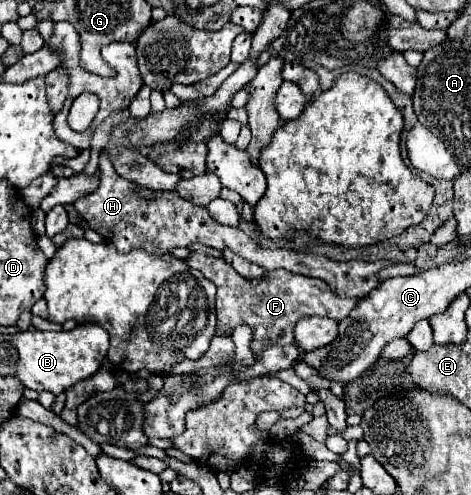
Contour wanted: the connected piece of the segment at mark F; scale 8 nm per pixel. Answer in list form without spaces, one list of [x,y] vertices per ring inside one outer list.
[[[190,253],[184,261],[192,269],[202,271],[202,275],[218,287],[218,293],[216,293],[216,317],[218,317],[216,335],[230,337],[238,325],[248,325],[254,335],[250,349],[258,357],[272,343],[276,343],[276,345],[294,343],[294,323],[298,319],[302,319],[306,315],[318,315],[318,317],[330,317],[330,319],[342,321],[358,303],[358,299],[334,295],[330,291],[330,287],[320,279],[296,275],[286,269],[266,271],[262,275],[262,279],[248,281],[242,275],[238,275],[224,259],[216,259],[212,255]]]

